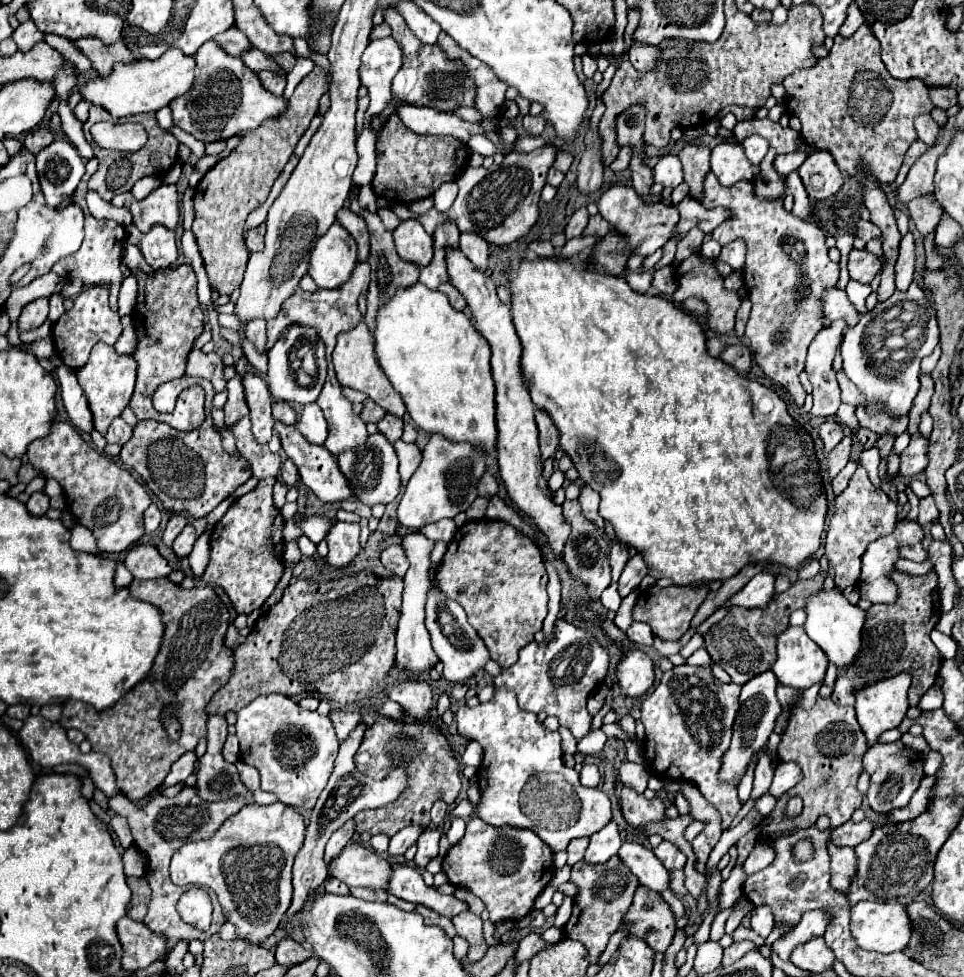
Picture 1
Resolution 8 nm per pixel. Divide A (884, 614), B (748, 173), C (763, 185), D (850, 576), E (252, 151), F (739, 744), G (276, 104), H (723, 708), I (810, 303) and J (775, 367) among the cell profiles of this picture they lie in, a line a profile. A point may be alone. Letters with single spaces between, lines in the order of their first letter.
A
B
C
D
E
F
G
H
I J

